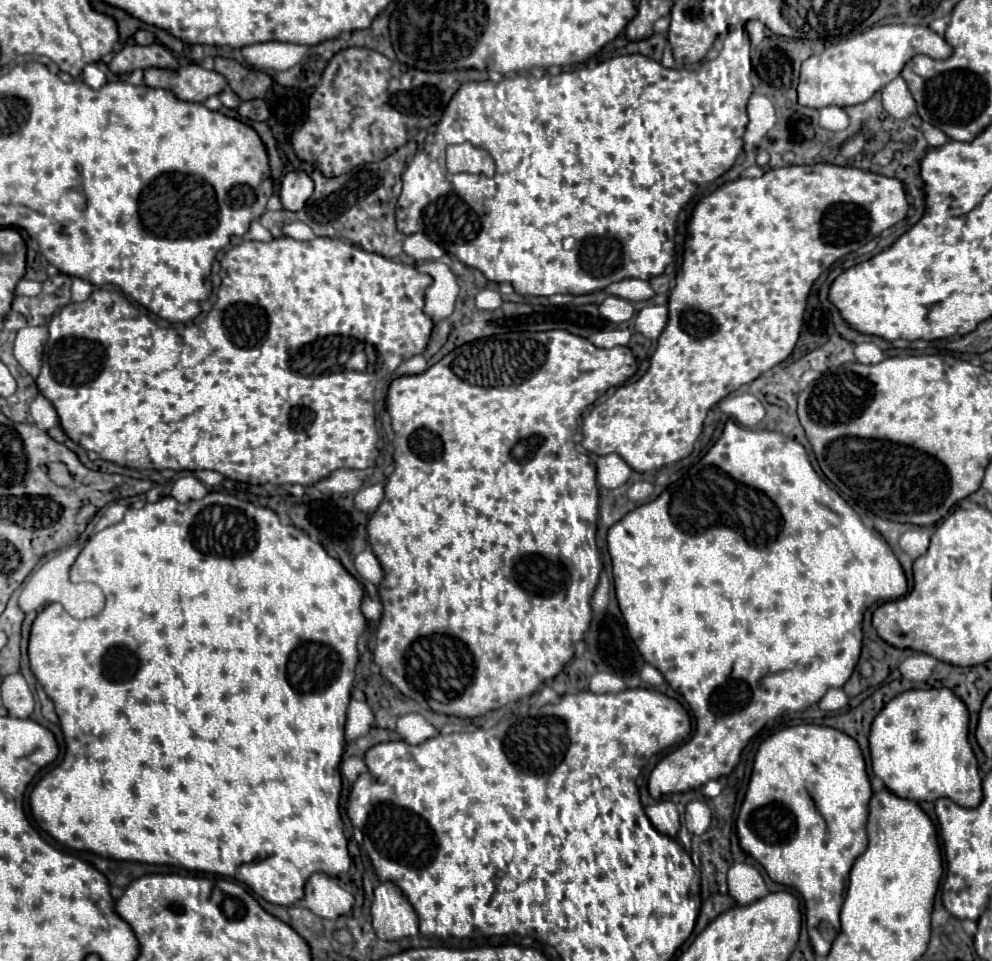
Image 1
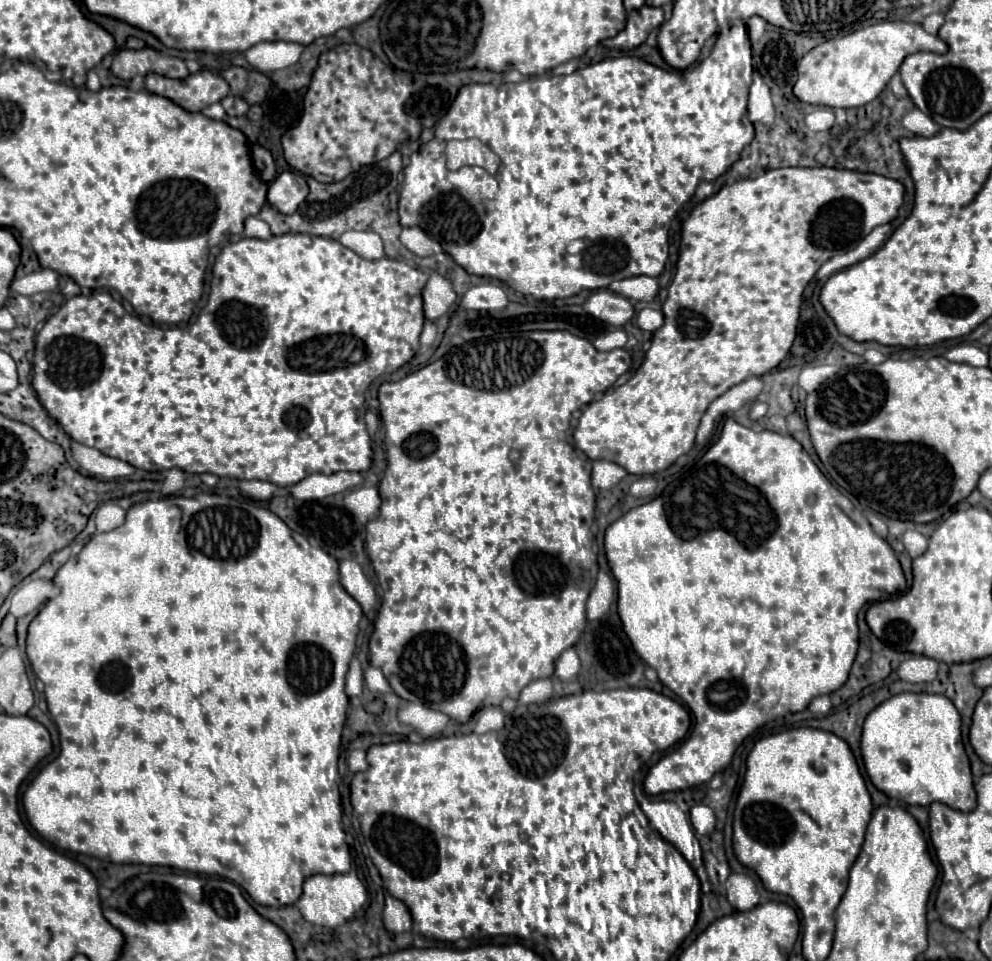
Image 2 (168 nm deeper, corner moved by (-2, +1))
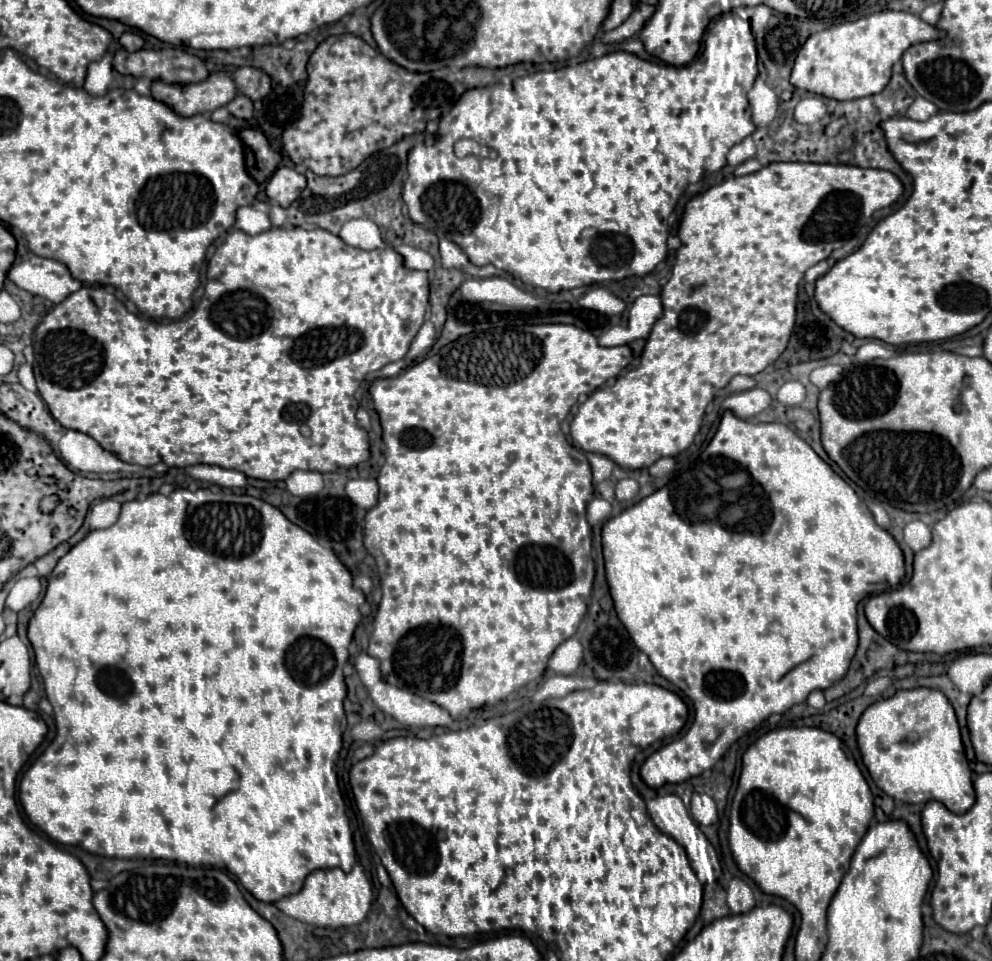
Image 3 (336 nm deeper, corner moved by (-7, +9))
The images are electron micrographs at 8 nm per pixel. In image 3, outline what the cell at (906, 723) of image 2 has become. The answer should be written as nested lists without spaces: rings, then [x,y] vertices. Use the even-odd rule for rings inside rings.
[[[934,688],[898,690],[890,698],[874,702],[872,706],[866,708],[866,712],[862,714],[858,722],[856,734],[858,734],[858,746],[862,752],[862,762],[866,768],[870,768],[872,780],[876,782],[878,788],[882,788],[894,800],[902,800],[908,804],[938,800],[954,814],[964,814],[976,802],[972,772],[964,756],[958,720],[944,692]]]

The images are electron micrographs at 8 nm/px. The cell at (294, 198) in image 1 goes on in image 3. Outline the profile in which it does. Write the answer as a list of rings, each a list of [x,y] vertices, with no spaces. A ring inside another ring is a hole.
[[[282,166],[268,180],[266,194],[268,194],[268,198],[272,202],[276,202],[276,204],[286,208],[302,194],[304,188],[306,188],[306,176],[296,172],[290,166]]]

